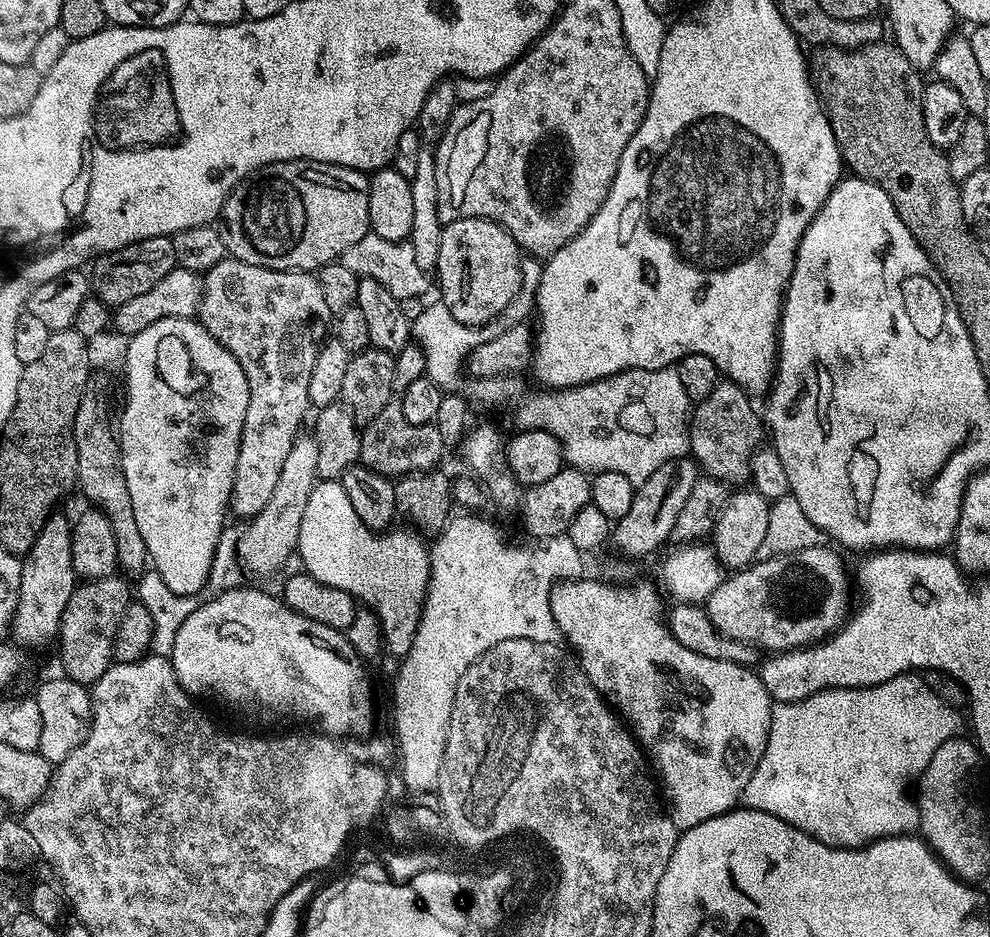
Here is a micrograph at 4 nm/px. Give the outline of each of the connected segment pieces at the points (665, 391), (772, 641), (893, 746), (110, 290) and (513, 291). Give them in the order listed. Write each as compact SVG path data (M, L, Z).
M675 367L658 370L638 370L631 368L589 384L579 384L573 388L536 390L516 408L516 420L524 430L542 430L554 434L554 438L564 447L565 465L589 474L618 470L626 474L630 482L640 485L662 466L679 456L688 456L688 421L690 401Z
M817 546L815 548L803 548L802 550L794 550L790 554L782 554L781 556L771 556L765 560L757 559L748 565L747 568L741 568L733 571L731 574L725 575L721 579L720 584L710 595L706 601L708 617L715 628L723 634L729 636L732 640L737 640L743 644L755 644L761 649L769 648L769 653L790 652L793 648L806 648L814 644L819 644L821 640L827 640L830 636L835 636L850 615L850 604L848 608L848 584L850 588L850 572L844 569L844 564L840 561L841 553L839 551L831 552L825 546Z
M895 676L869 688L827 688L798 702L777 703L766 750L742 790L740 804L774 814L832 848L863 848L888 836L913 835L920 827L920 813L914 810L908 787L919 781L934 750L953 739L960 728L957 709L916 676Z
M151 236L91 261L90 288L94 296L107 306L119 306L130 302L130 298L138 298L138 294L146 294L146 290L162 282L162 278L166 278L166 274L175 267L177 263L171 236Z
M462 218L442 227L442 242L438 242L438 262L434 276L440 279L439 299L450 310L450 314L458 322L480 330L483 324L500 316L512 304L512 299L520 292L520 256L522 249L514 242L514 238L500 224L482 218Z

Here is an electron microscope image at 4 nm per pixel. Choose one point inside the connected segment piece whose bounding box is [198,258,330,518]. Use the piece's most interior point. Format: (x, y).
(274, 322)

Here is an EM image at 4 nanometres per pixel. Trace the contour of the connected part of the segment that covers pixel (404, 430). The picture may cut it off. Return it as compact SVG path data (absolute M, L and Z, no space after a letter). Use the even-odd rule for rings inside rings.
M393 398L360 433L359 463L389 478L411 476L414 472L431 472L437 467L440 455L446 452L442 437L434 423L410 426L402 414L402 402Z

